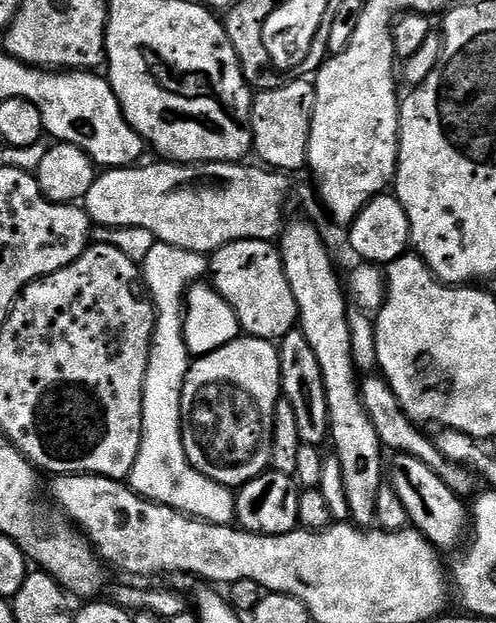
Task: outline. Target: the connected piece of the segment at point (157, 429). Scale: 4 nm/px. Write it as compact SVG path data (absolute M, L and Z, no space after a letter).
M157 243L144 257L140 268L143 286L152 302L157 320L153 330L153 348L149 354L145 378L145 412L143 413L141 448L133 471L129 474L128 486L132 487L141 498L160 503L162 507L174 507L177 511L184 511L186 515L194 519L203 519L207 523L232 524L237 515L234 492L221 483L211 481L208 476L193 468L183 449L181 436L181 394L185 384L185 374L189 371L191 362L191 356L185 344L185 296L189 288L202 278L201 274L204 276L208 272L209 259L194 251L184 251L178 247L168 247L165 243Z

